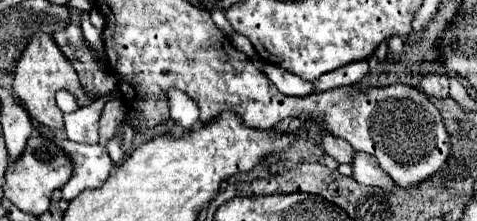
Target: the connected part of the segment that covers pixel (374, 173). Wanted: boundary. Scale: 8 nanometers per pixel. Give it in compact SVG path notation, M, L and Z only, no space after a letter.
M356 152L352 168L354 168L354 180L358 184L376 186L376 188L382 188L382 190L394 190L396 188L394 180L378 166L376 158L372 158L370 154Z

